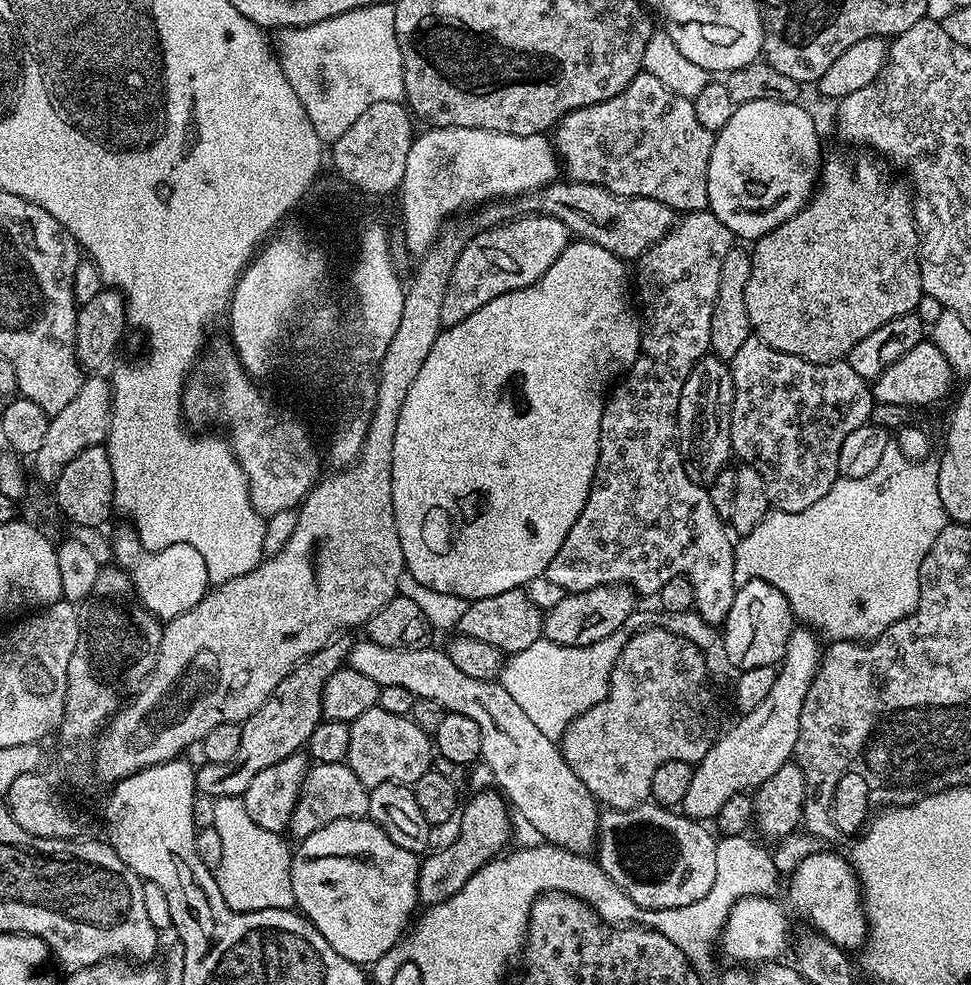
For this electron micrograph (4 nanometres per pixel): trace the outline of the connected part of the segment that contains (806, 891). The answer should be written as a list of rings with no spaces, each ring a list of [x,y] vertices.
[[[817,850],[804,859],[791,873],[792,900],[808,915],[812,928],[838,947],[865,947],[868,939],[868,920],[864,917],[864,906],[860,881],[856,879],[852,865],[847,859],[832,852]]]

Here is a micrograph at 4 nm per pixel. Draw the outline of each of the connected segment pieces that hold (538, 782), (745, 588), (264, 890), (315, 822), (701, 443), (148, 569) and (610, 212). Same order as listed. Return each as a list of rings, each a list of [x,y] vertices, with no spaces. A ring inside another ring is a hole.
[[[361,638],[349,647],[346,664],[358,670],[358,674],[366,674],[380,689],[402,686],[416,698],[440,703],[445,712],[466,714],[466,718],[478,722],[484,739],[482,763],[491,770],[495,787],[509,805],[538,830],[541,841],[557,844],[580,856],[589,855],[598,844],[602,808],[590,790],[582,786],[582,778],[570,770],[557,741],[546,738],[530,722],[499,682],[470,678],[450,662],[447,651],[428,647],[391,648]]]
[[[753,578],[739,585],[734,598],[734,606],[730,606],[730,614],[722,626],[722,644],[724,640],[724,656],[736,667],[736,670],[754,670],[754,666],[776,666],[784,659],[786,648],[790,642],[790,634],[794,627],[794,617],[790,602],[778,590],[765,580]]]
[[[217,796],[212,804],[210,824],[218,830],[218,838],[222,841],[222,862],[214,869],[214,879],[218,890],[222,890],[226,906],[236,912],[291,909],[296,902],[292,885],[292,856],[290,848],[288,852],[287,846],[280,841],[281,833],[262,830],[262,826],[258,826],[258,822],[254,822],[250,814],[246,814],[243,796]]]
[[[322,763],[313,765],[304,780],[299,801],[292,812],[290,825],[297,839],[304,839],[330,822],[363,819],[369,812],[370,790],[345,763]]]
[[[705,354],[690,370],[682,386],[676,415],[676,439],[690,482],[707,486],[714,482],[714,478],[718,478],[723,468],[729,467],[734,456],[730,442],[733,398],[734,382],[731,367],[717,356]]]
[[[128,522],[120,523],[124,524],[118,525],[112,532],[112,556],[116,559],[113,561],[128,573],[140,605],[161,622],[178,618],[178,614],[198,606],[210,587],[207,568],[184,568],[183,562],[172,556],[176,554],[157,554],[146,550],[140,545],[135,527]]]
[[[560,183],[545,184],[535,192],[524,193],[518,200],[521,208],[519,211],[524,214],[553,216],[568,227],[573,237],[602,246],[602,250],[610,250],[610,254],[625,262],[639,260],[642,253],[657,244],[672,229],[672,208],[654,198],[615,196],[609,188],[593,184]]]

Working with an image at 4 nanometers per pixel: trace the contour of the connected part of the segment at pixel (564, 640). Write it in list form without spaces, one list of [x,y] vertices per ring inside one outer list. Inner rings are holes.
[[[607,584],[585,592],[569,592],[558,606],[544,612],[543,639],[558,646],[590,646],[625,627],[636,608],[638,593],[628,584]]]

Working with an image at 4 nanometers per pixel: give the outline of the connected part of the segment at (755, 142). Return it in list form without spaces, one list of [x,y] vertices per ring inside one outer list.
[[[746,102],[737,104],[730,122],[715,133],[716,144],[710,154],[708,175],[708,208],[731,230],[733,237],[740,236],[744,242],[755,242],[789,220],[812,199],[814,185],[818,180],[818,169],[822,164],[820,136],[812,116],[803,108],[803,103]]]

